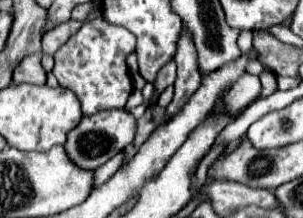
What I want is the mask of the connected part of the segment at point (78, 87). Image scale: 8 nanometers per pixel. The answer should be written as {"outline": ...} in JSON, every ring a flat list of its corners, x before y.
{"outline":[[103,16,85,22,65,46,61,46,55,54,53,74,59,80,61,88,73,90,81,102,83,114,91,116,101,110,123,108,129,94,133,92,133,80,127,68,127,56,135,52,137,40,123,26,115,26,105,22]]}

